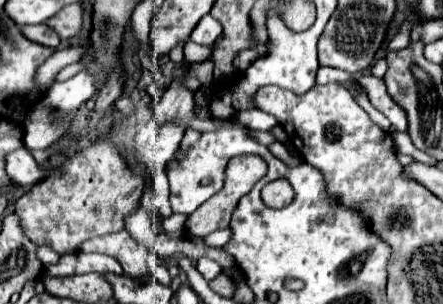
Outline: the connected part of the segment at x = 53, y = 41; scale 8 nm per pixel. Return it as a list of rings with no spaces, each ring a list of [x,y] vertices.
[[[25,25],[25,27],[21,27],[21,33],[27,39],[31,39],[33,43],[41,43],[41,45],[51,47],[51,49],[55,49],[61,43],[59,35],[47,25]]]

